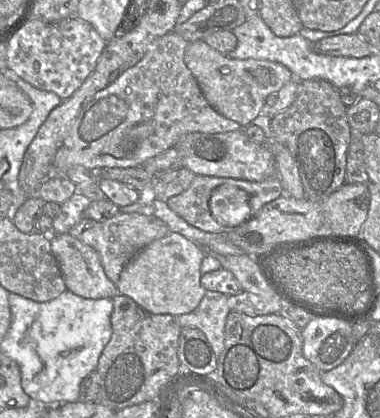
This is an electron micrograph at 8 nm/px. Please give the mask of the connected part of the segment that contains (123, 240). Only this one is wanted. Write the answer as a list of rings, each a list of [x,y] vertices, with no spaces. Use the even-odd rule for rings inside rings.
[[[119,212],[105,221],[95,221],[90,218],[81,220],[68,233],[98,252],[106,276],[117,286],[122,270],[135,255],[151,242],[171,232],[155,215]]]

